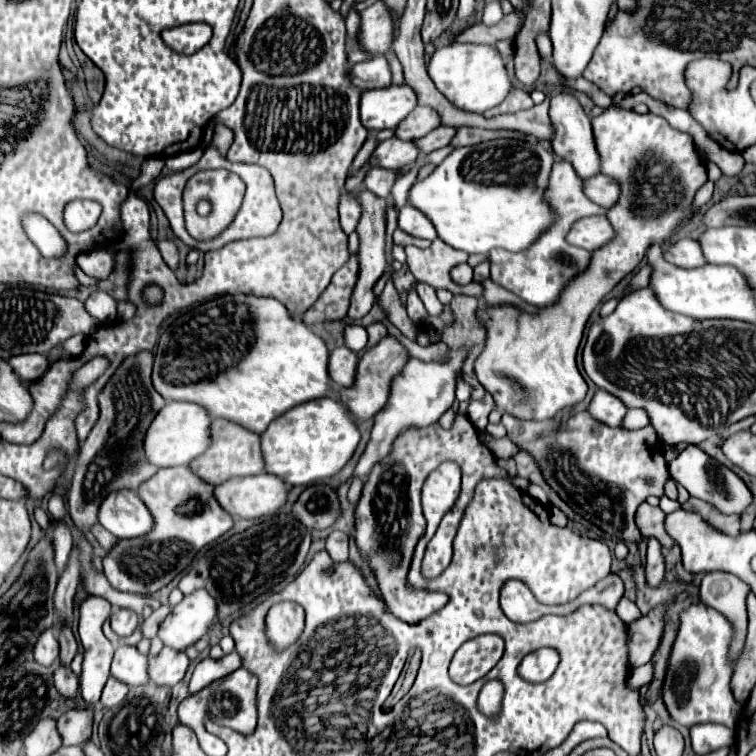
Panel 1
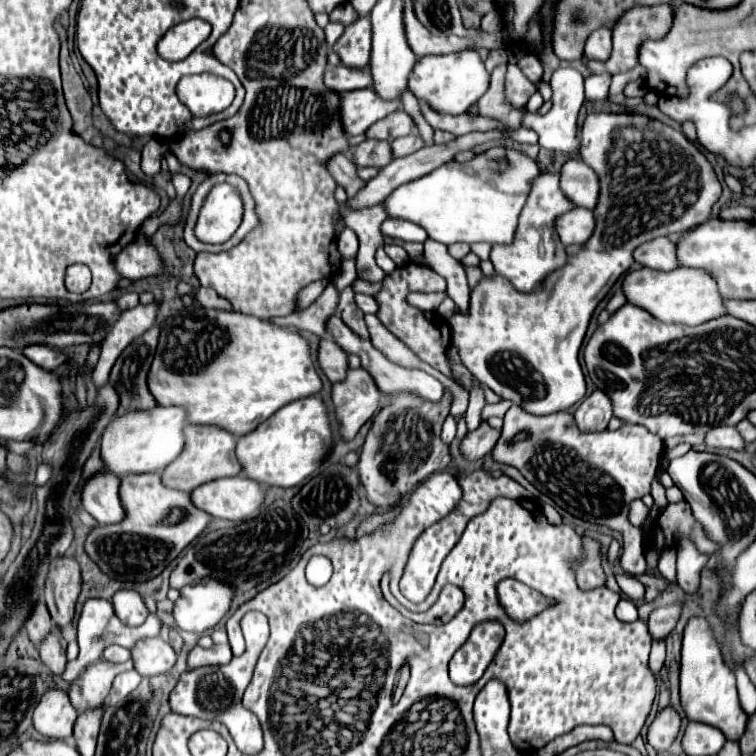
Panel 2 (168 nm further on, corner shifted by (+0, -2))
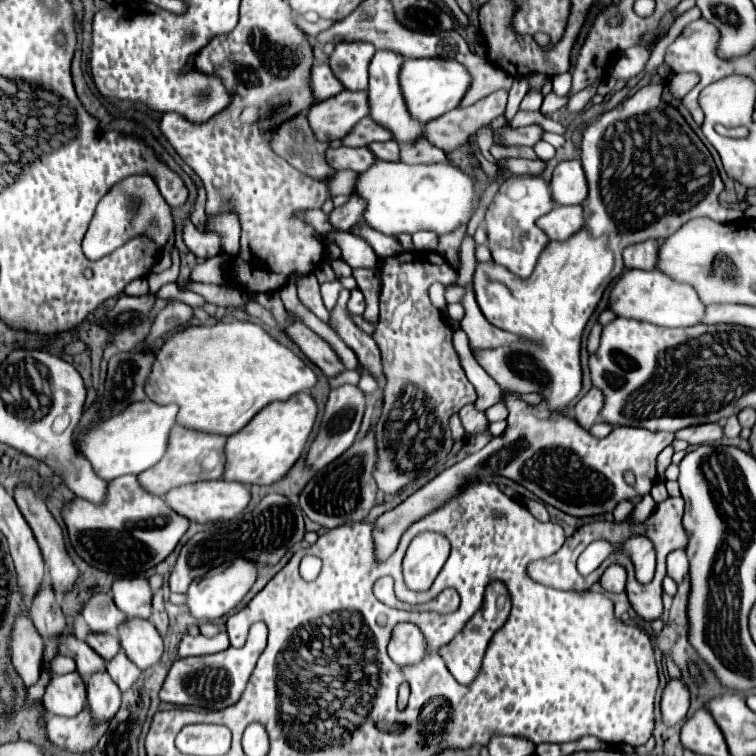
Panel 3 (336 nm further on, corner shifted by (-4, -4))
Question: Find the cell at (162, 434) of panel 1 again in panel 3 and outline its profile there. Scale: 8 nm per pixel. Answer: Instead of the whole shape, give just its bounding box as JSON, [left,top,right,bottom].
[85,400,177,480]

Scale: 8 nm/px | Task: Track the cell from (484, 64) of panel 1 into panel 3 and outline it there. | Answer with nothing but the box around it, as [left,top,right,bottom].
[401,58,473,124]

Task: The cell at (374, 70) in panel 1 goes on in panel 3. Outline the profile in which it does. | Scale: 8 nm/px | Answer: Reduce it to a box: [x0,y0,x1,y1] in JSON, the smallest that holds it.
[313,62,343,100]

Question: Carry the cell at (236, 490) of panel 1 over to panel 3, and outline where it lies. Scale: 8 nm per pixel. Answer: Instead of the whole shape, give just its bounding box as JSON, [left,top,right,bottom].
[165,480,251,522]

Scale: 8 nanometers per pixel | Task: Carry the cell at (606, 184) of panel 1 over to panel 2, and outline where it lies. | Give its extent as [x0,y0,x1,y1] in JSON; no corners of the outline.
[561,160,599,210]

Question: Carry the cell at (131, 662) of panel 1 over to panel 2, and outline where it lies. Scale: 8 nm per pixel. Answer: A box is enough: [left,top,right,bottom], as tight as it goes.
[103,646,129,662]

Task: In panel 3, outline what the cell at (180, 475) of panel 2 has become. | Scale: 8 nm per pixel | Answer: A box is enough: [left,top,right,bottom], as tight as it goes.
[139,426,225,496]

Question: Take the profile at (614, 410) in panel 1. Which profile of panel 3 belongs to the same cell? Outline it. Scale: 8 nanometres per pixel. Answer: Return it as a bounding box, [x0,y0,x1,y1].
[575,388,603,430]

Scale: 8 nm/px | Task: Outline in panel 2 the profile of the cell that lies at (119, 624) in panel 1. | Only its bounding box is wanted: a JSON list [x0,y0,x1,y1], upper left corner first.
[113,590,149,626]

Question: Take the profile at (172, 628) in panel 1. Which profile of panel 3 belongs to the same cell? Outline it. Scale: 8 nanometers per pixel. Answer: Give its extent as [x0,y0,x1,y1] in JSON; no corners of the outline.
[187,560,257,622]

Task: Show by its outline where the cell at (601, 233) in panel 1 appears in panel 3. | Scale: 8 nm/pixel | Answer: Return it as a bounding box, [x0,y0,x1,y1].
[537,206,585,240]

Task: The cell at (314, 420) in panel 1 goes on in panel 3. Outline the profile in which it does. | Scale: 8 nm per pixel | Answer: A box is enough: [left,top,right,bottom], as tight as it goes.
[223,392,317,484]

